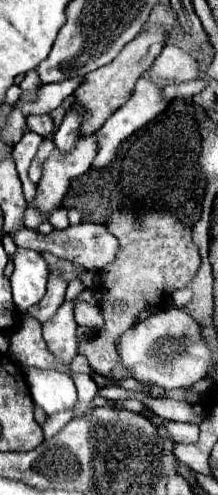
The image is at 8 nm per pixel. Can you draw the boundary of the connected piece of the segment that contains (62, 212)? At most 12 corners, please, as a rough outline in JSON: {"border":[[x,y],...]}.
{"border":[[59,208],[51,214],[49,222],[63,230],[69,226],[67,210]]}

